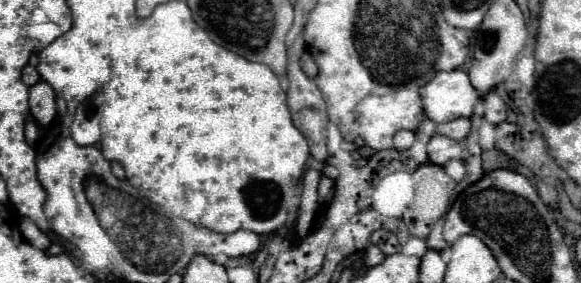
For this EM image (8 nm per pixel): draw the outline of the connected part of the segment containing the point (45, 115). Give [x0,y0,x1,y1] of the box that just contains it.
[30,82,56,126]

